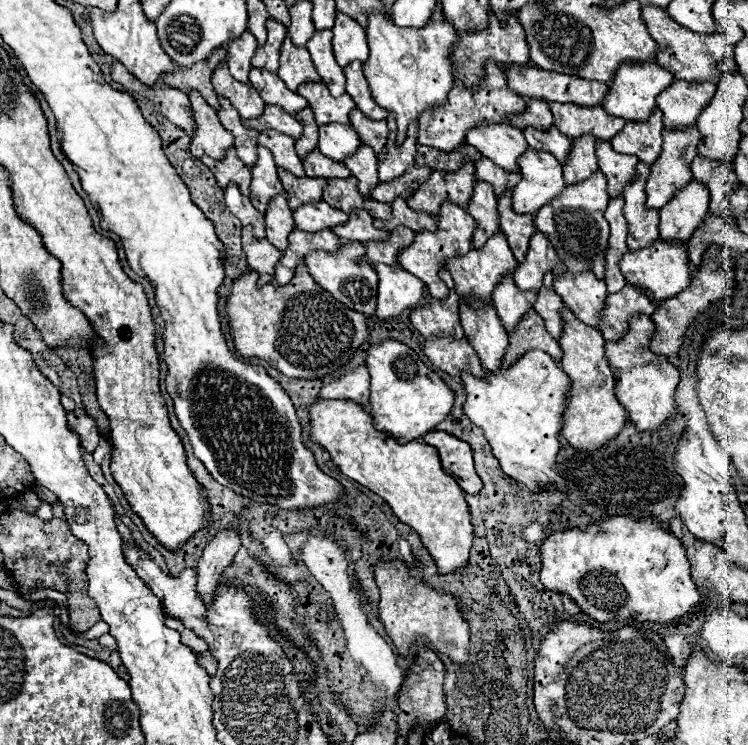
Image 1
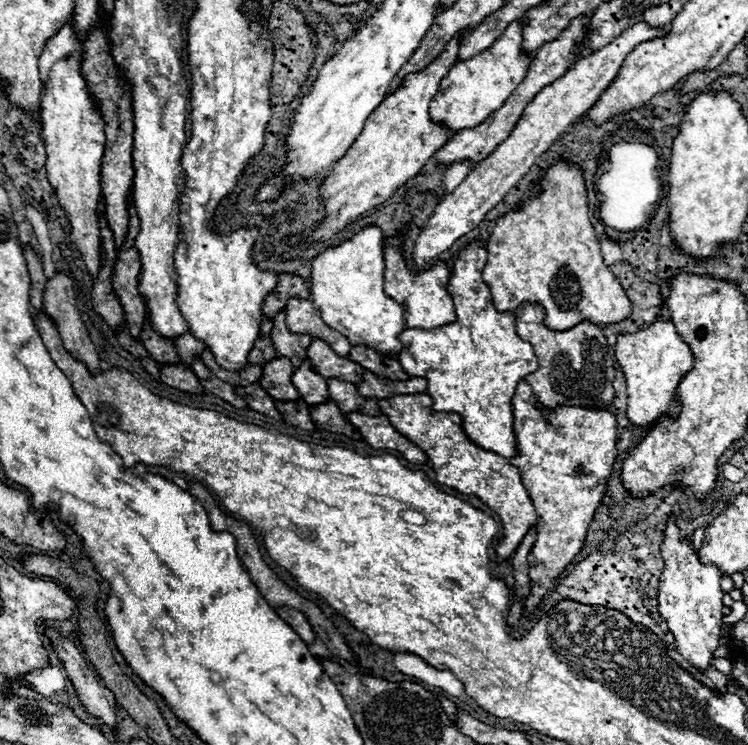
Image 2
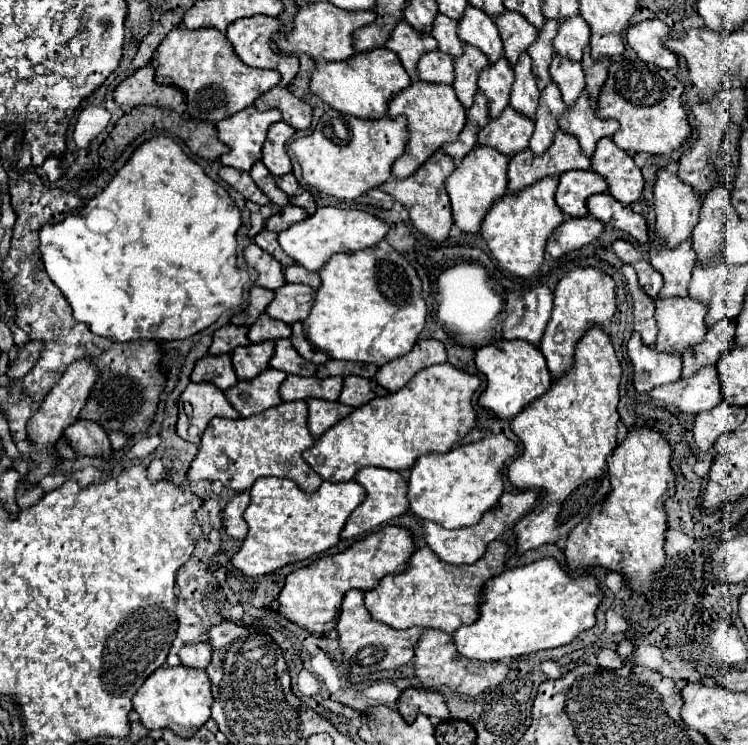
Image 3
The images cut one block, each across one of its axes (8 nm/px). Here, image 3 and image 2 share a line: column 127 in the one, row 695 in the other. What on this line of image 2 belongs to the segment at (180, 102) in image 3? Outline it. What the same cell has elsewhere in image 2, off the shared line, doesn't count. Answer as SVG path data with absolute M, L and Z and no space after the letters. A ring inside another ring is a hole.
M46 628L46 636L50 638L50 644L52 644L56 656L62 660L62 664L68 672L68 678L72 680L86 712L102 718L108 726L116 726L116 712L114 712L112 704L108 702L106 692L98 684L94 672L86 668L82 652L52 628Z

